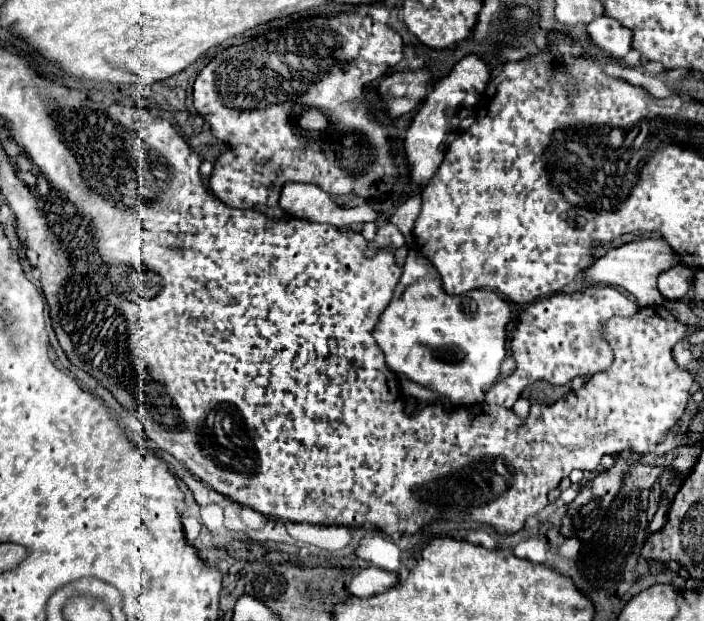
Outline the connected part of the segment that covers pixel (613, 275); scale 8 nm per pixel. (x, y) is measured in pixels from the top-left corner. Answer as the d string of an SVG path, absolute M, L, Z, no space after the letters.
M639 239L639 241L627 243L627 245L609 249L607 255L597 259L595 265L585 271L583 285L603 283L603 285L611 285L611 287L621 287L621 289L629 291L631 295L635 295L635 299L637 299L635 303L639 307L647 307L647 305L663 303L663 297L657 289L657 277L661 271L675 267L677 263L679 263L677 255L663 239Z

